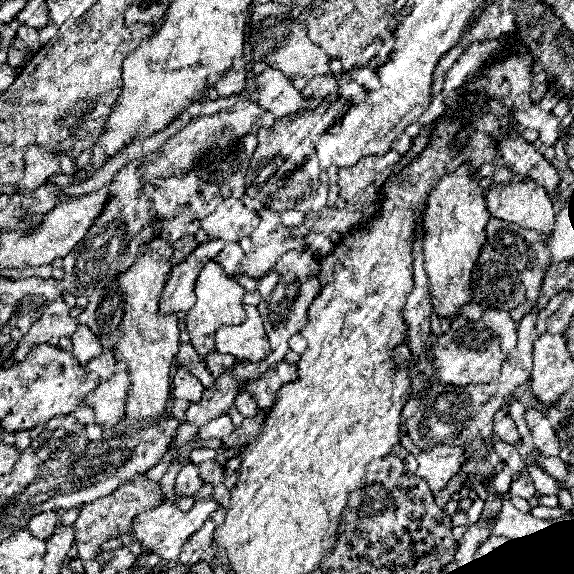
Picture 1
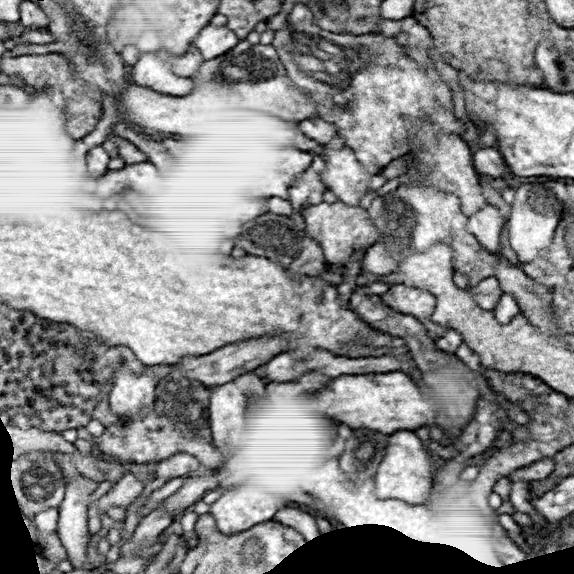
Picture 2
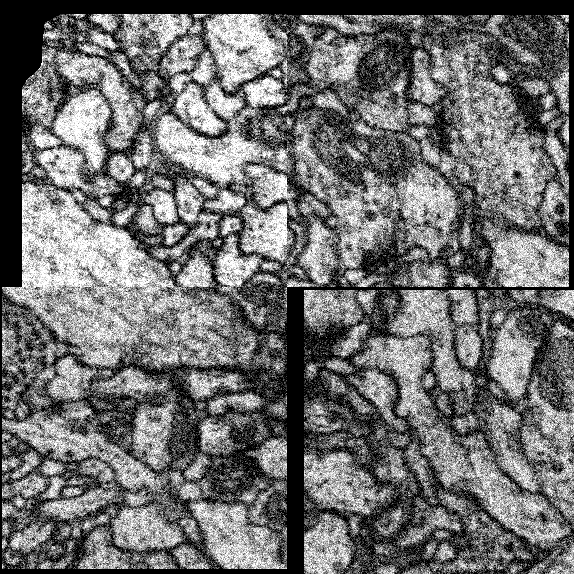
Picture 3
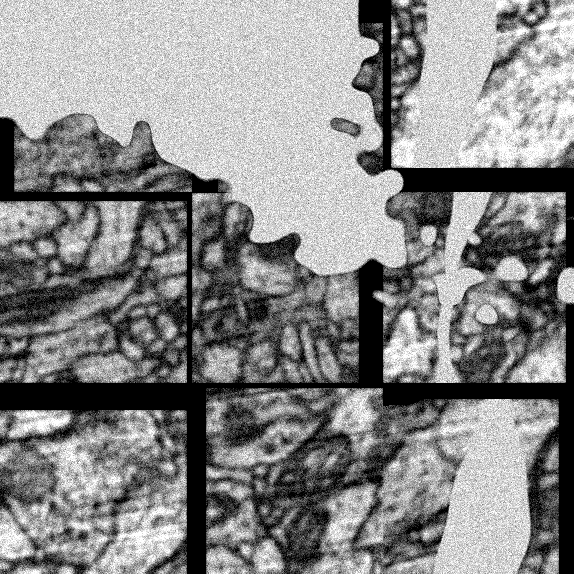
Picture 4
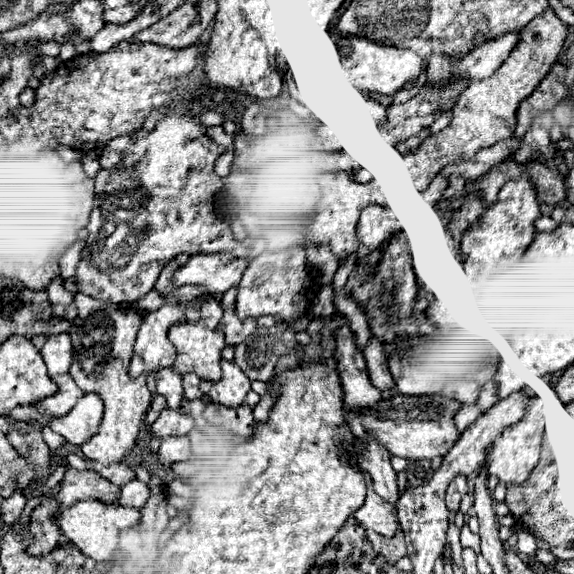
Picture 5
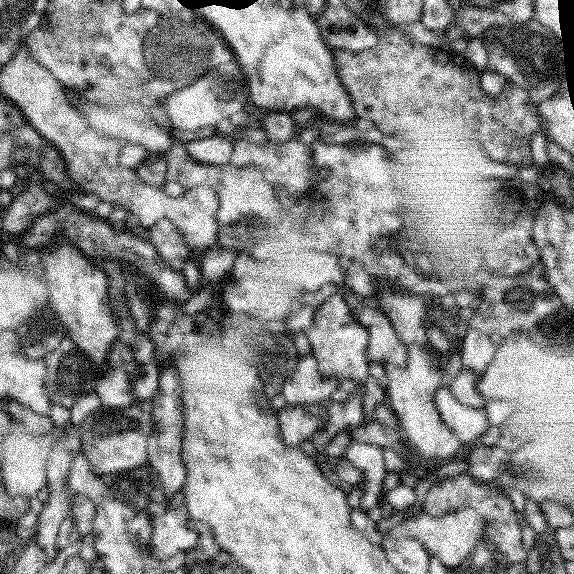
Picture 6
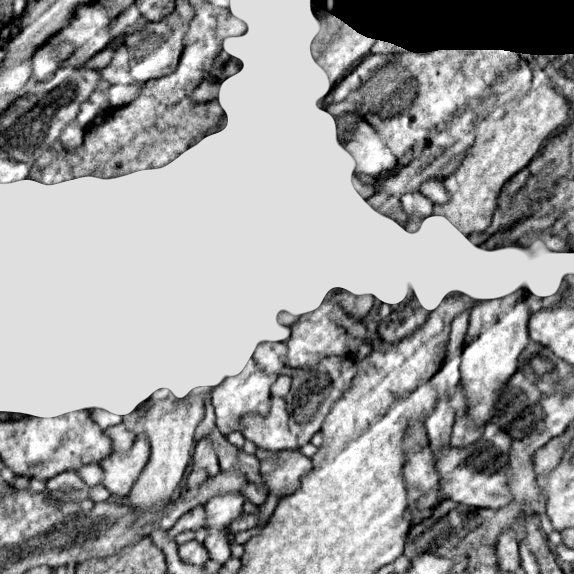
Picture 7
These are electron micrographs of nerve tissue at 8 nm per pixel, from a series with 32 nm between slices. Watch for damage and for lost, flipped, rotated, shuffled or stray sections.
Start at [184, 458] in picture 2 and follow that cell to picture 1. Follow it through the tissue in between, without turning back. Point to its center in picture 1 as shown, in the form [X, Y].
[504, 429]

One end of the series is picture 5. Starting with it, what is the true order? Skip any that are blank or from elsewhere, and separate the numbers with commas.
5, 3, 6, 2, 7, 4, 1

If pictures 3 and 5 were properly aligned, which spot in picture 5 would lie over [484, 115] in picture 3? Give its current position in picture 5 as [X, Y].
[70, 111]

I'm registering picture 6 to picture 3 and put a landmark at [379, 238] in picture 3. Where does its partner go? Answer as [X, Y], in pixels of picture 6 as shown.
[329, 213]

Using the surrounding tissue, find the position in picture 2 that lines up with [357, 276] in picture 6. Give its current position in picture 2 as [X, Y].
[321, 131]

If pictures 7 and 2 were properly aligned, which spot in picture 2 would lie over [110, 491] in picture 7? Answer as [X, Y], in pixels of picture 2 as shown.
[136, 66]

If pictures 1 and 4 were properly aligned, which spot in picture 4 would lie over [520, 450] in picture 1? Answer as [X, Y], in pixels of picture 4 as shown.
[302, 368]

